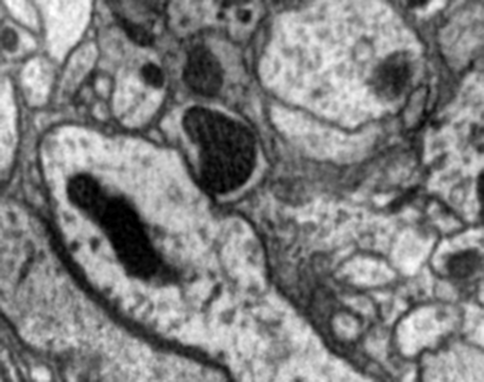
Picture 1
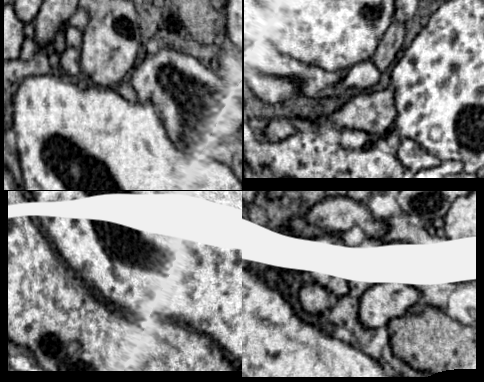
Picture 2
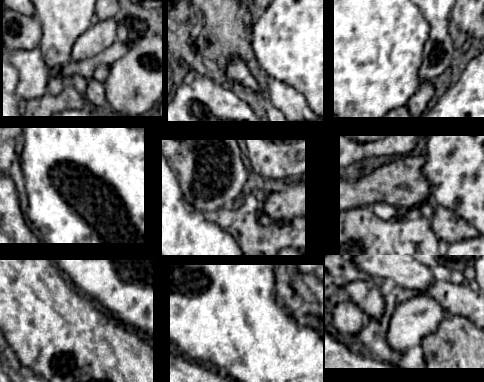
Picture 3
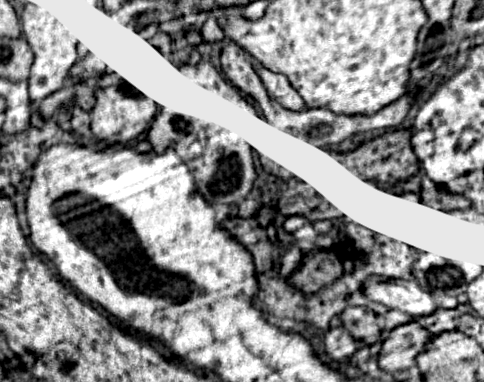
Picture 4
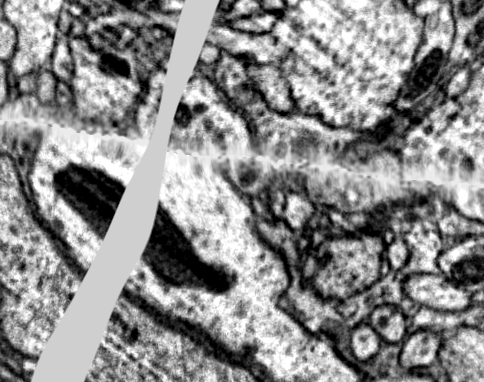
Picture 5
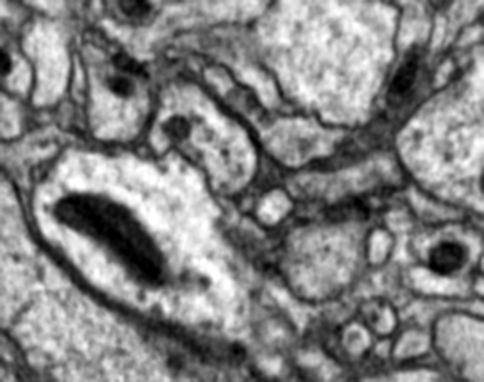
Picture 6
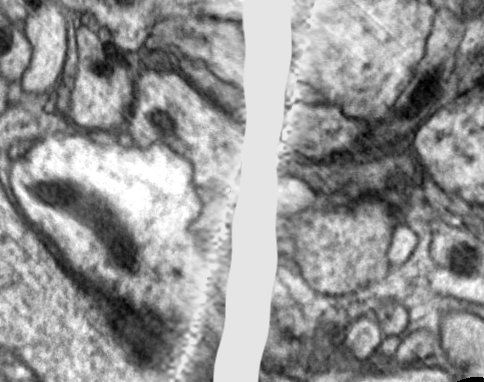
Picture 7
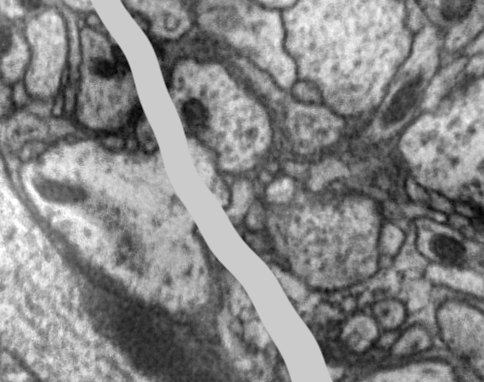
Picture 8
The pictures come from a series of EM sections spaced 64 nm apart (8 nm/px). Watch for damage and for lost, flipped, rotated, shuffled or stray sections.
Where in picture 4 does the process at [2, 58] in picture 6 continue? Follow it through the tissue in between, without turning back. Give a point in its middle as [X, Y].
[13, 59]

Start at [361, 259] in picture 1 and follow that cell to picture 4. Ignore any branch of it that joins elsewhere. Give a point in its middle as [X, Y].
[405, 296]

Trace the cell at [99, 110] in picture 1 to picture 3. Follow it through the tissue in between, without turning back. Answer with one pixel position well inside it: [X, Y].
[95, 93]

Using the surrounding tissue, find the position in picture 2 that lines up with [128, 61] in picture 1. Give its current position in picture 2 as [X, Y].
[101, 12]

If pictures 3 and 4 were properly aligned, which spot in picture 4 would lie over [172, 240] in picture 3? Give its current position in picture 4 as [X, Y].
[182, 244]

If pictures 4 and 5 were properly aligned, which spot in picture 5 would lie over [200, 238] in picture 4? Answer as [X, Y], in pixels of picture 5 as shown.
[241, 232]

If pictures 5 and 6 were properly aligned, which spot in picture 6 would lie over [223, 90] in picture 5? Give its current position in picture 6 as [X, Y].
[216, 98]

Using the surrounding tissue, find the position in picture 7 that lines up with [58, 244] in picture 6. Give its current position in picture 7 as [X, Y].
[44, 226]

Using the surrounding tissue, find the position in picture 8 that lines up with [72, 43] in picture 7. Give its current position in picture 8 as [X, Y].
[75, 44]

